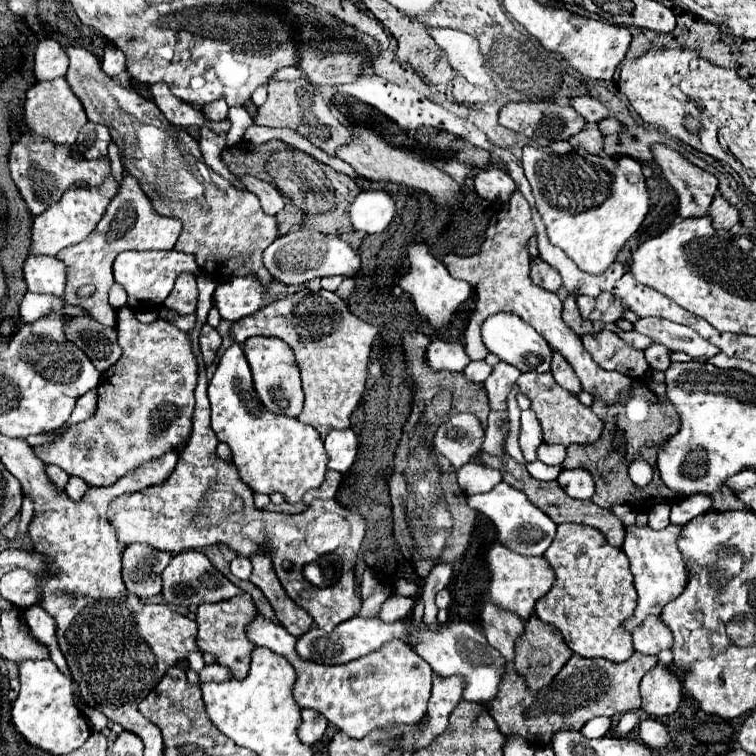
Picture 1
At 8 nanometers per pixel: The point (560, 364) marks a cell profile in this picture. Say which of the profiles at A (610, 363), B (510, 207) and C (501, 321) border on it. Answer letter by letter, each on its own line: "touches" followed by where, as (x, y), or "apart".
A: apart
B: touches (569, 366)
C: touches (551, 359)

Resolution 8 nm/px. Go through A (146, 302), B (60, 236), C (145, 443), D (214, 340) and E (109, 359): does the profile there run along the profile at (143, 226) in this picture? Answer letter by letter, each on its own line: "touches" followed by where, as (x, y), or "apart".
A: touches (134, 250)
B: touches (98, 221)
C: touches (116, 318)
D: apart
E: touches (101, 322)

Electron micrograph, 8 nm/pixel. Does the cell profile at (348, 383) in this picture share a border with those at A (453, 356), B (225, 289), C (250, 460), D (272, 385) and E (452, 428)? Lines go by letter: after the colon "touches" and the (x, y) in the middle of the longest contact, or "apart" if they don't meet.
A: apart
B: touches (266, 305)
C: touches (310, 426)
D: touches (293, 355)
E: apart

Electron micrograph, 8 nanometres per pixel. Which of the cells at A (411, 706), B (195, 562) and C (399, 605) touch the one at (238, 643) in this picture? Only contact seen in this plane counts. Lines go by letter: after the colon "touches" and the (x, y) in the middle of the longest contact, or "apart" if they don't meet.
A: touches (245, 631)
B: touches (220, 600)
C: apart

